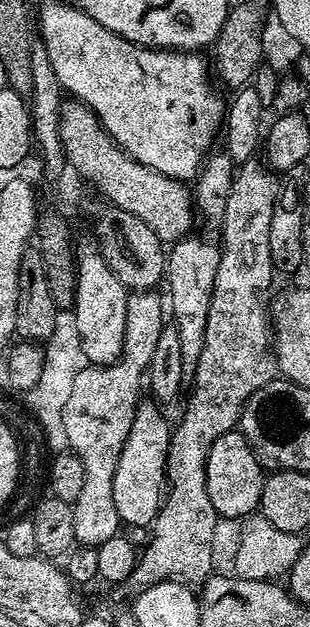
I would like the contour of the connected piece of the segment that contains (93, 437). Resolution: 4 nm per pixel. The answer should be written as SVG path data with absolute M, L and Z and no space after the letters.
M152 289L149 291L133 291L127 297L127 312L125 313L125 341L123 342L123 352L119 358L110 365L87 365L77 373L73 380L73 389L70 390L70 396L66 400L65 409L62 414L62 424L65 425L65 434L68 438L68 445L70 454L76 455L81 461L81 469L85 473L85 481L81 481L81 497L77 497L77 501L73 505L73 533L75 534L75 542L81 547L100 547L105 541L109 541L109 537L120 534L121 520L117 513L117 504L113 501L113 473L117 469L117 461L121 457L121 449L125 445L125 437L129 435L129 425L133 423L135 416L135 409L141 401L139 390L144 390L145 376L147 374L147 367L151 364L153 357L153 349L157 349L157 337L161 337L163 328L165 326L165 299L158 290Z

